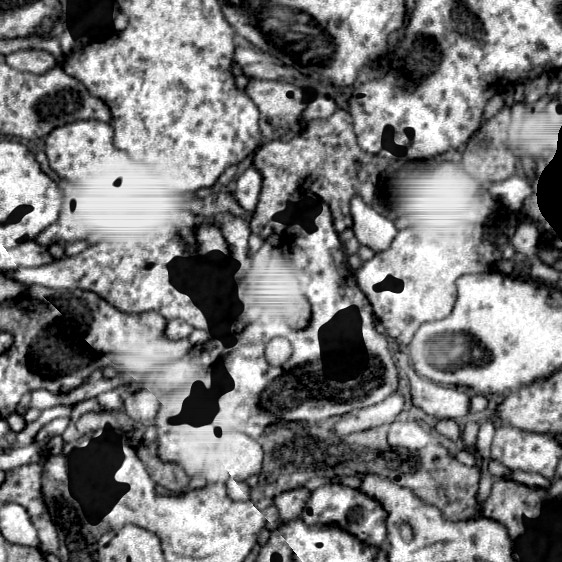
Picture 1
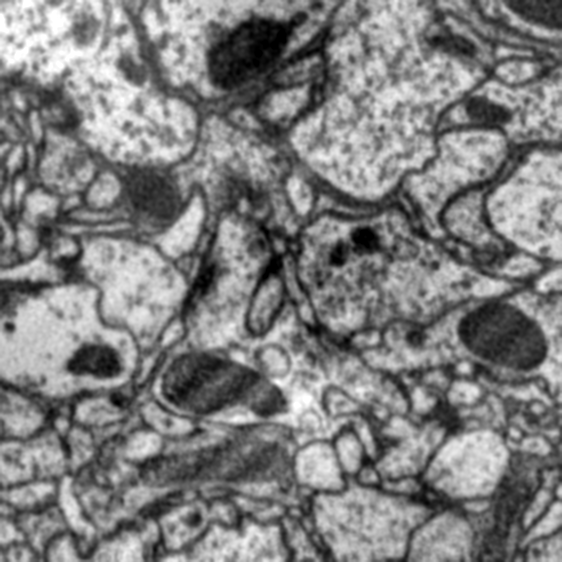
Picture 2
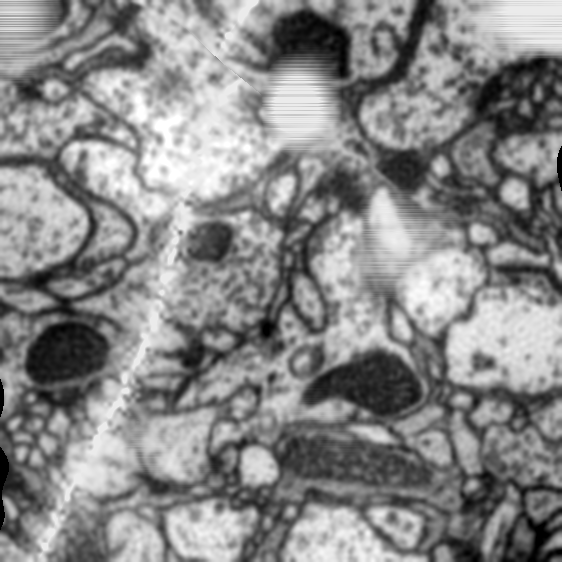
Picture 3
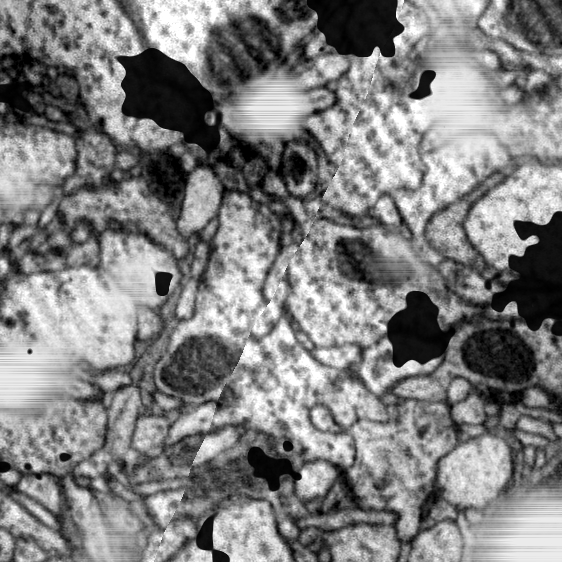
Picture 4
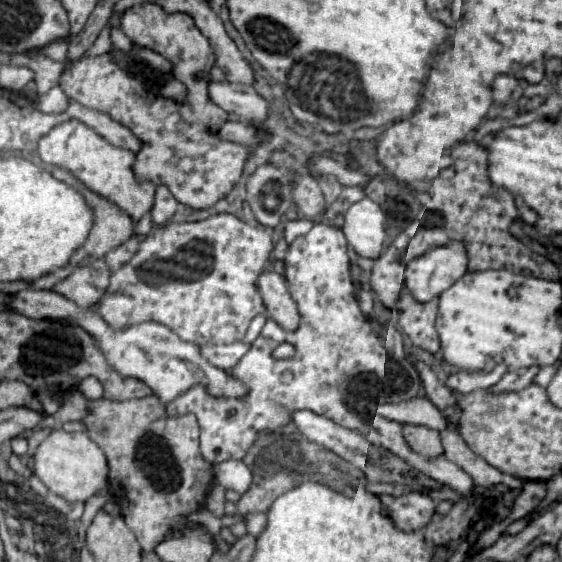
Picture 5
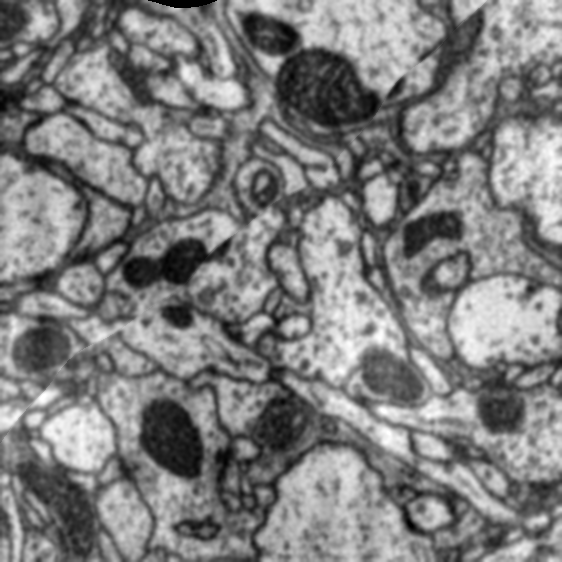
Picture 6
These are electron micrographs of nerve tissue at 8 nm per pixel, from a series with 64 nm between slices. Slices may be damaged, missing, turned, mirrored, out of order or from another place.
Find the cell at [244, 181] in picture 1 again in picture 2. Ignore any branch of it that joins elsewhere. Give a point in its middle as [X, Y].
[299, 192]

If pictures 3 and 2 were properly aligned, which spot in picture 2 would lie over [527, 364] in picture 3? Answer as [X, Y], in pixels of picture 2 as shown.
[50, 363]

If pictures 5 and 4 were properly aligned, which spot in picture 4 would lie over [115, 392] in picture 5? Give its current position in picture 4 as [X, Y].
[436, 395]

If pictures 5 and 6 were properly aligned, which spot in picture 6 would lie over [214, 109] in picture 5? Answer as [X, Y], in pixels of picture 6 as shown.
[205, 106]

